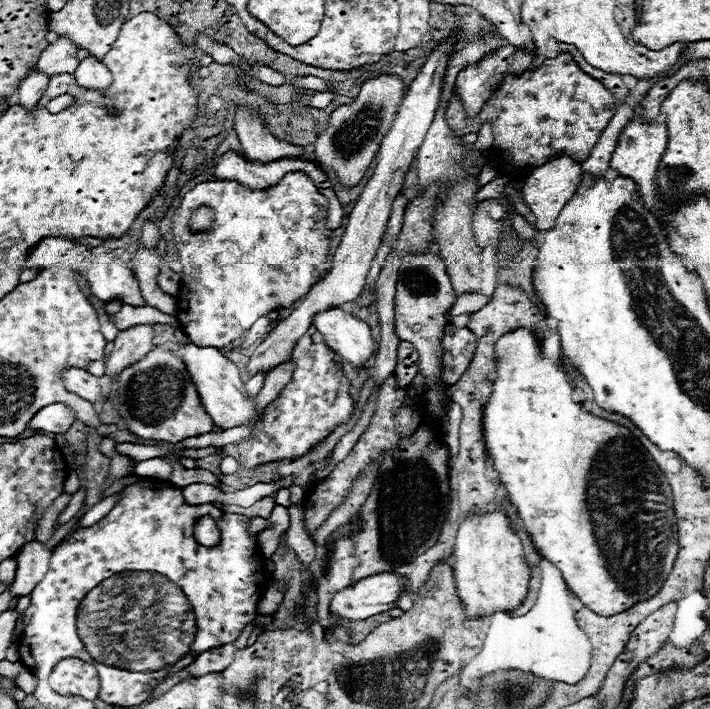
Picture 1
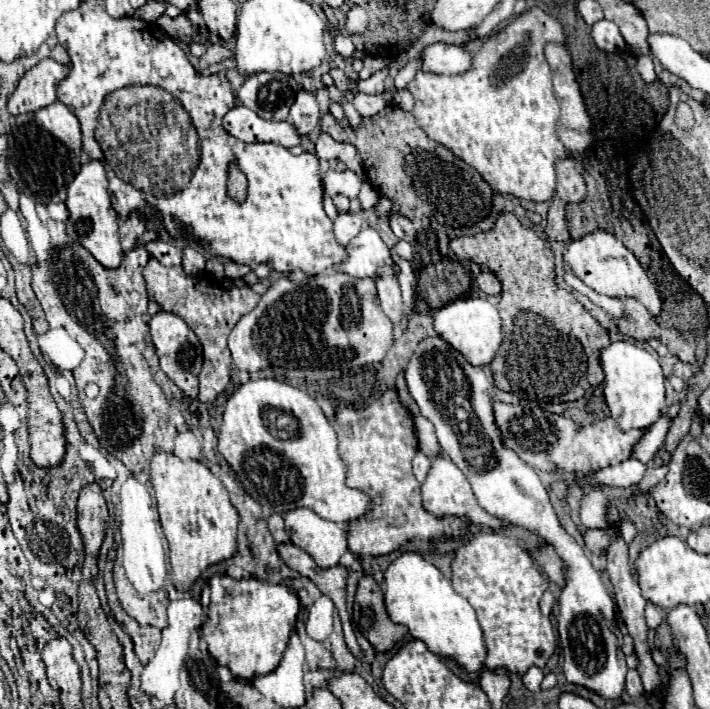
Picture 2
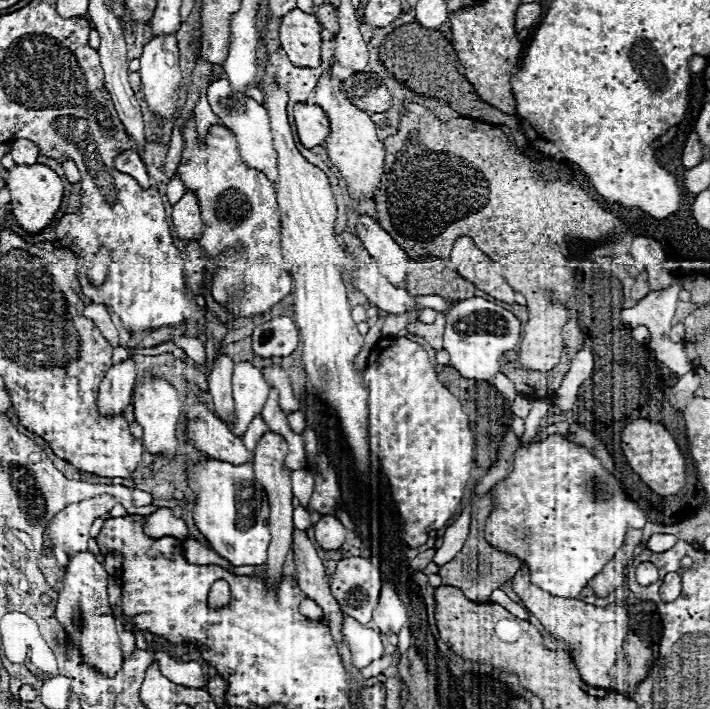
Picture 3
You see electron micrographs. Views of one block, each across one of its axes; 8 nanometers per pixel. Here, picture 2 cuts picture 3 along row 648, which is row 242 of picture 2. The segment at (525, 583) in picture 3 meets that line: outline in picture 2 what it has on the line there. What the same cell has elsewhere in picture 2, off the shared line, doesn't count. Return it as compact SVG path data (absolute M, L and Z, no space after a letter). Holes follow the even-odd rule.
M596 230L582 236L580 240L570 240L564 250L564 260L568 262L570 270L598 294L612 296L612 298L636 298L648 308L648 312L652 312L654 316L660 314L662 302L656 292L656 286L650 282L636 256L612 234L604 230Z

